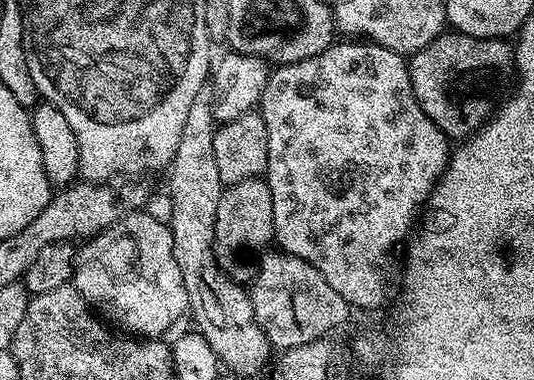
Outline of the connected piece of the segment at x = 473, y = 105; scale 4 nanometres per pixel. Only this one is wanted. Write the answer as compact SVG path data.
M446 30L409 57L416 102L451 141L461 142L473 136L494 115L503 95L502 87L516 72L515 49L506 44L509 43L505 39L472 38L463 32Z

